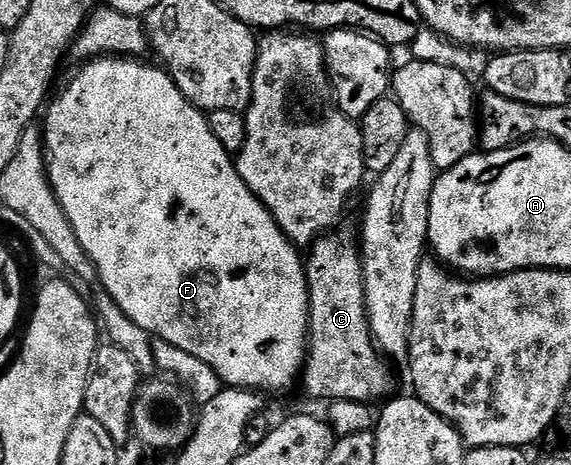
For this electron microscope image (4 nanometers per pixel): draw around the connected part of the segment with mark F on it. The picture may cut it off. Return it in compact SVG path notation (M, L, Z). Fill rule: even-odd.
M101 57L85 62L84 67L72 80L68 83L68 88L60 95L60 100L53 105L52 108L47 108L46 114L42 119L43 134L44 134L44 153L47 158L47 172L50 185L53 187L53 192L57 195L58 201L65 210L66 217L69 218L70 225L73 226L74 233L77 234L78 241L82 243L82 247L86 253L91 257L94 265L97 267L99 275L99 284L105 287L121 307L122 312L134 321L136 325L148 331L152 337L169 342L170 345L179 347L190 353L193 357L198 357L198 360L204 361L220 378L224 385L229 387L239 387L255 391L257 393L265 393L264 391L284 391L292 382L301 378L304 361L308 353L308 273L306 270L305 260L302 258L301 252L298 250L295 243L289 241L286 233L282 233L282 229L278 225L278 221L274 221L274 217L270 213L270 209L266 209L266 205L262 205L262 201L258 198L251 189L246 185L246 181L242 181L242 177L238 173L233 156L229 155L226 149L222 149L222 145L218 142L218 137L214 137L214 133L210 133L210 125L208 124L208 116L201 111L199 107L195 107L193 103L188 100L186 96L178 89L178 85L173 81L171 75L167 71L161 69L159 66L147 67L146 64L140 63L139 58L136 57Z

